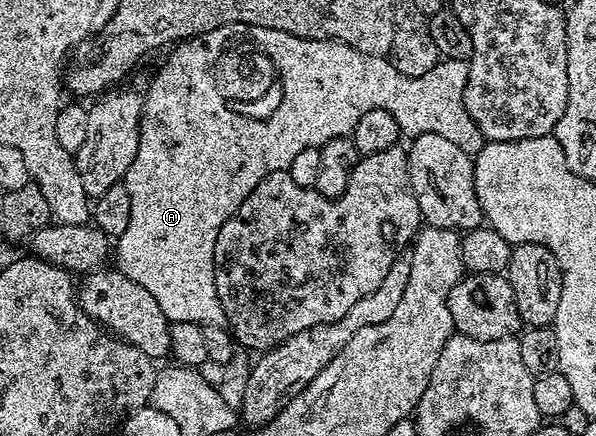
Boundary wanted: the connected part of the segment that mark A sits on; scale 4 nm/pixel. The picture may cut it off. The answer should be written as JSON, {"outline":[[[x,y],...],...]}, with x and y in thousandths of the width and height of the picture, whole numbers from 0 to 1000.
{"outline":[[[438,62],[418,64],[416,80],[428,99],[470,99],[470,135],[463,135],[463,144],[470,144],[470,163],[477,163],[477,190],[483,190],[483,218],[477,218],[477,245],[470,245],[470,255],[463,255],[463,273],[450,273],[450,282],[416,282],[416,273],[396,273],[396,264],[383,264],[383,255],[376,255],[376,236],[369,236],[369,227],[362,227],[362,209],[356,209],[356,181],[349,181],[351,147],[356,144],[362,117],[369,115],[369,108],[320,108],[314,94],[294,101],[295,147],[285,163],[285,186],[262,186],[252,193],[248,211],[243,206],[238,218],[242,248],[235,261],[232,342],[225,351],[225,369],[218,378],[218,388],[208,399],[205,413],[211,424],[211,443],[218,443],[218,516],[211,516],[211,534],[205,534],[201,546],[193,550],[191,603],[195,594],[193,610],[198,619],[211,635],[218,635],[218,644],[232,644],[232,654],[238,654],[238,663],[245,663],[245,672],[252,672],[252,681],[258,681],[258,690],[265,690],[265,709],[272,709],[284,743],[332,741],[341,752],[378,748],[372,690],[366,690],[366,663],[359,654],[359,553],[366,553],[366,534],[372,525],[372,516],[379,516],[379,507],[403,477],[406,461],[413,461],[416,445],[448,401],[461,392],[482,392],[487,369],[493,369],[495,356],[507,351],[507,342],[539,339],[555,319],[565,319],[576,310],[589,312],[594,287],[601,287],[601,275],[611,261],[621,259],[621,250],[648,250],[648,259],[654,259],[654,268],[661,268],[661,278],[668,278],[671,298],[680,312],[696,314],[708,305],[735,305],[735,314],[750,314],[753,323],[762,323],[762,333],[768,333],[768,342],[775,342],[794,360],[810,342],[815,326],[812,310],[789,268],[779,239],[785,149],[777,133],[752,135],[752,131],[745,131],[728,149],[728,158],[721,158],[721,167],[708,167],[708,177],[681,177],[681,167],[674,167],[658,147],[656,133],[607,122],[587,103],[569,99],[559,89],[508,89],[493,85],[487,76],[473,76],[466,67],[440,67]]]}

